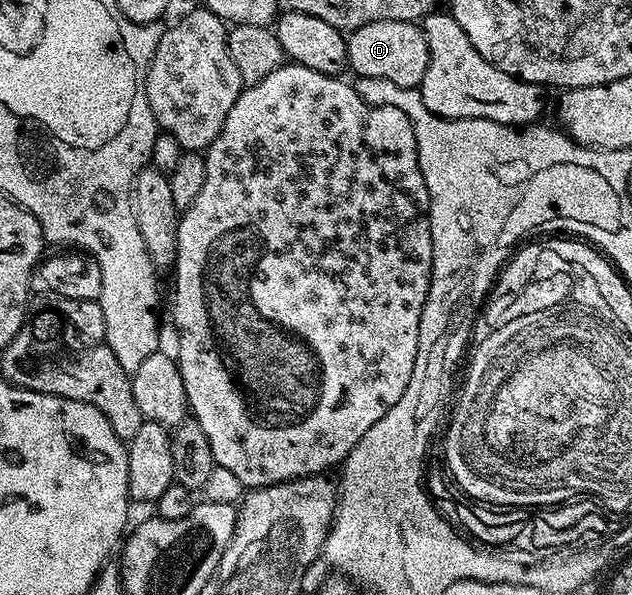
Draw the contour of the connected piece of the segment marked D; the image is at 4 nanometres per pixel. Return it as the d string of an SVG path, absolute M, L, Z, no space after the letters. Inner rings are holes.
M377 20L350 31L346 39L347 64L352 71L356 70L359 78L377 76L410 90L423 83L425 68L429 68L429 44L422 25L401 20Z

